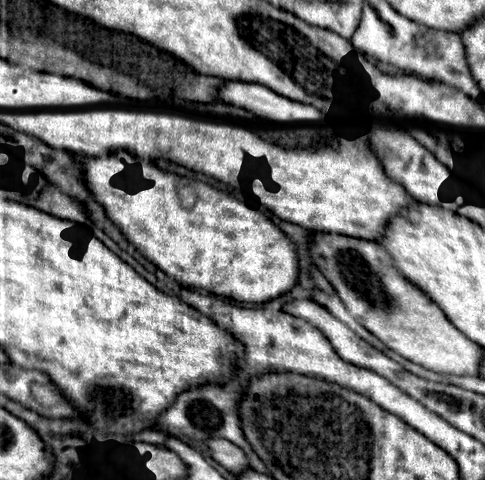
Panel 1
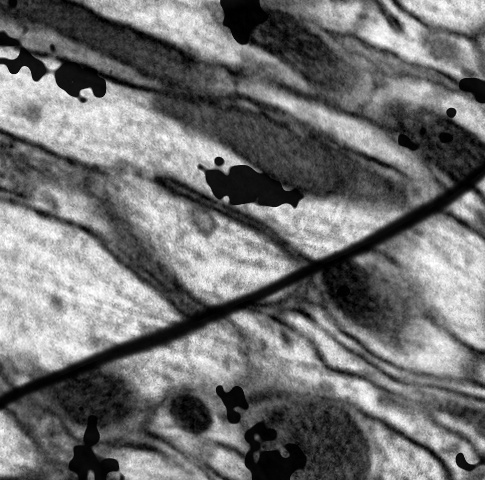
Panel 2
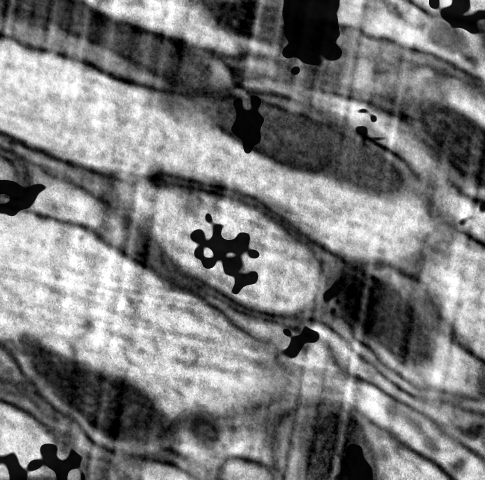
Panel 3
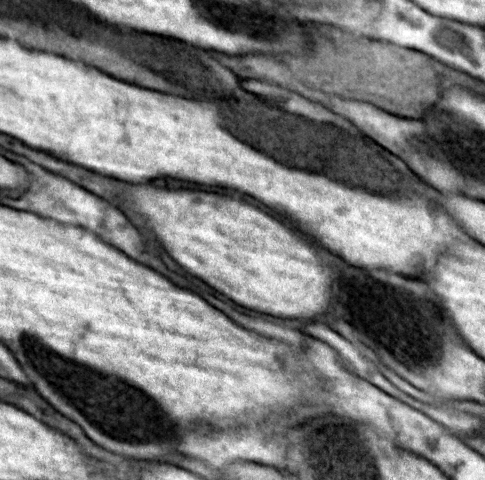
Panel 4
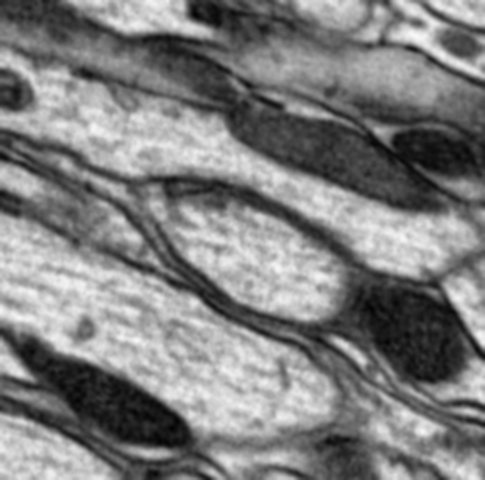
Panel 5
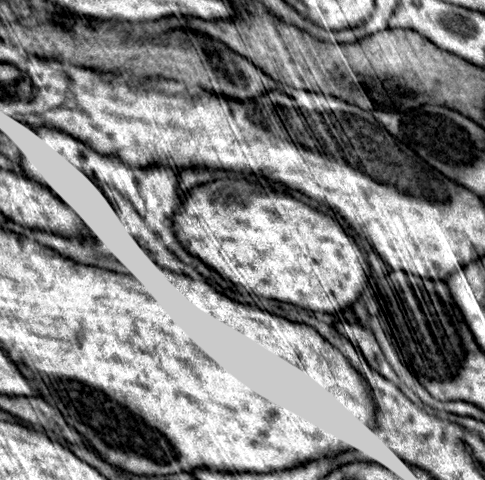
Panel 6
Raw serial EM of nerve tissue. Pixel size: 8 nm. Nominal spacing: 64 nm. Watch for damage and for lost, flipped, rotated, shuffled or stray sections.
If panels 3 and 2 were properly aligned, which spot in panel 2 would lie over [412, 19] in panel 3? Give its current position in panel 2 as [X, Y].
[414, 33]

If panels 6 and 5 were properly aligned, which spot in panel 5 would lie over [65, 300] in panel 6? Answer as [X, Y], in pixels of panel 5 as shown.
[72, 285]

